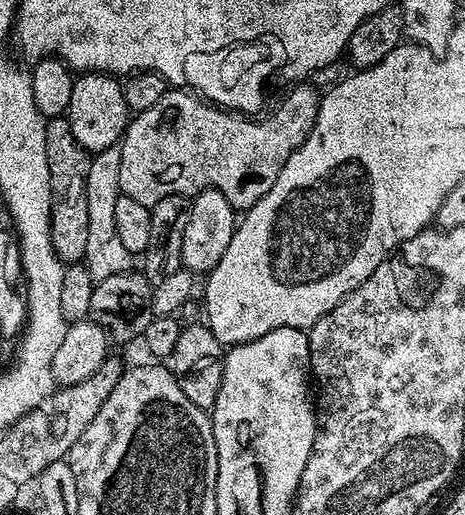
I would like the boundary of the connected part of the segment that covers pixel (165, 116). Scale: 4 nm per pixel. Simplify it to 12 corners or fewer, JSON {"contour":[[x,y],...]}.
{"contour":[[295,85],[264,121],[179,87],[134,114],[121,193],[216,189],[236,211],[277,183],[317,119]]}

